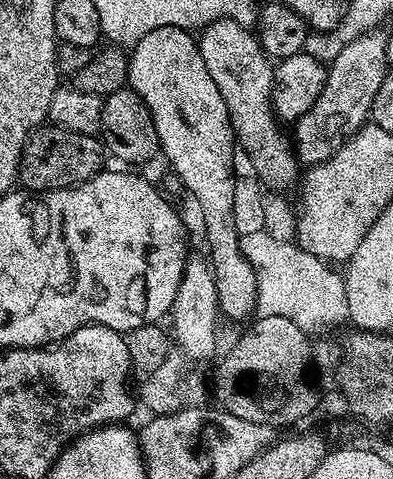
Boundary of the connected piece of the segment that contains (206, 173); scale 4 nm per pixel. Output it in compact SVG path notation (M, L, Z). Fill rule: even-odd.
M159 27L155 31L147 31L147 35L143 35L143 39L139 39L139 43L132 46L128 58L128 88L137 92L143 99L147 111L151 111L151 119L159 135L163 157L169 160L170 167L177 172L178 179L185 184L201 208L201 221L205 224L205 241L209 244L207 256L213 267L215 287L219 295L220 316L230 317L233 321L241 321L249 316L252 318L257 308L257 276L251 263L243 255L235 227L233 208L238 178L233 177L233 149L235 150L233 124L229 122L227 103L223 103L223 95L219 95L219 87L215 87L215 79L211 79L210 73L207 72L207 63L203 63L198 38L188 29Z

